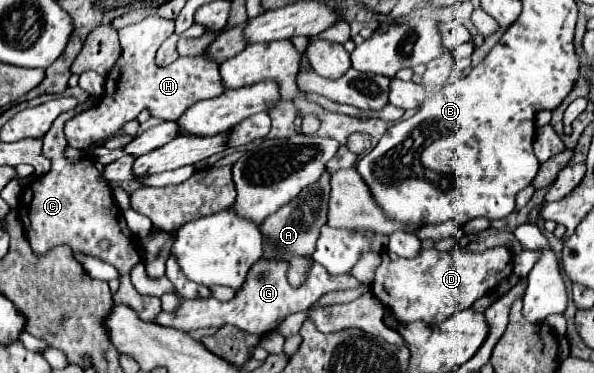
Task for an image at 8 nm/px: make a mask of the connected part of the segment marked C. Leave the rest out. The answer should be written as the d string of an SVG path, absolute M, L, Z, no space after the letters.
M89 96L77 108L59 114L51 130L43 136L43 154L47 154L53 160L53 166L47 174L39 176L23 190L21 222L25 224L27 240L29 240L29 228L31 228L31 248L35 252L47 252L59 244L67 244L75 252L97 256L109 262L111 266L115 266L119 272L121 288L113 296L113 302L123 302L131 306L139 314L139 318L143 318L145 322L151 322L155 314L161 312L161 299L155 296L141 296L129 280L129 272L135 264L141 262L141 254L139 254L135 236L127 230L125 218L111 196L111 186L101 180L93 160L83 158L81 162L73 164L65 156L65 148L67 148L67 140L63 134L65 122L89 110L95 102L97 102L97 96Z

